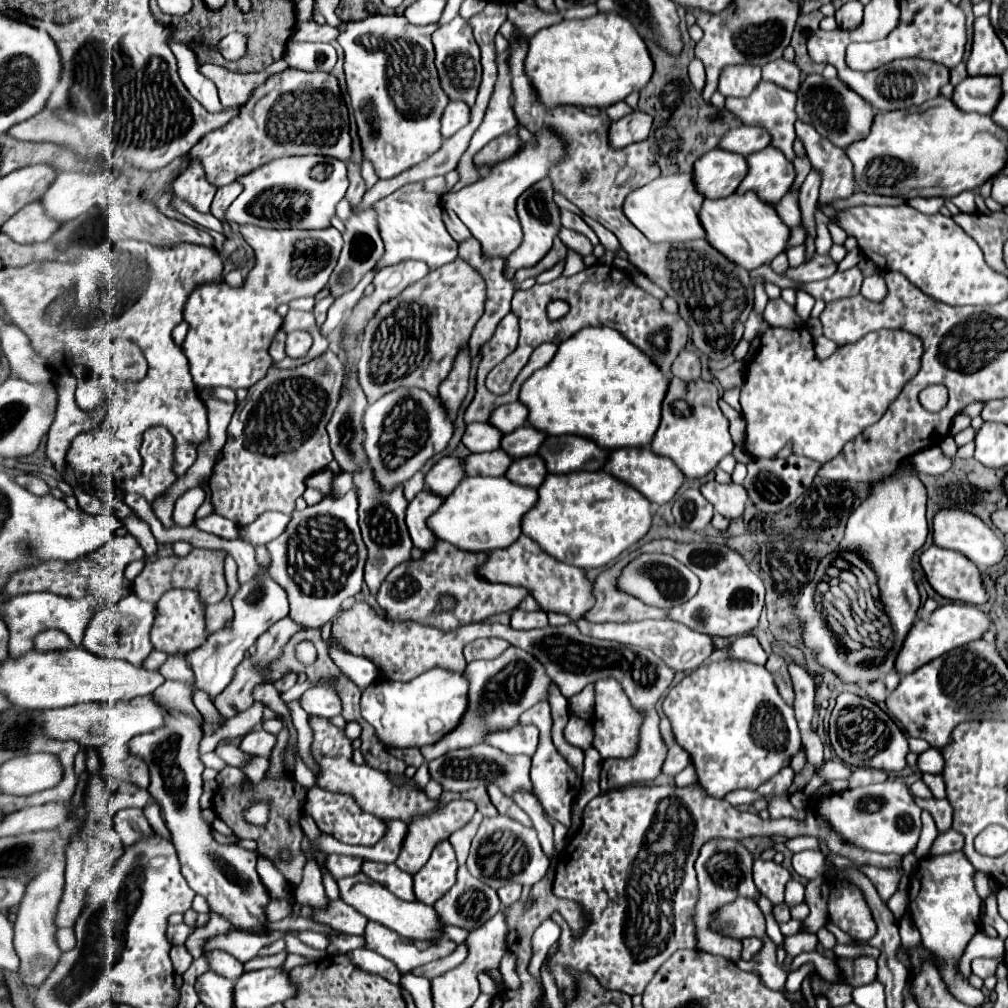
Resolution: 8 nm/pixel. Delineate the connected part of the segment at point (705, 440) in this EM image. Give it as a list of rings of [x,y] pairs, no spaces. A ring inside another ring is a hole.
[[[675,376],[669,382],[669,390],[661,408],[661,426],[655,432],[651,450],[659,456],[671,458],[685,474],[685,478],[703,478],[719,464],[723,456],[731,454],[735,448],[729,436],[729,422],[721,414],[717,400],[719,392],[713,382],[683,382]]]

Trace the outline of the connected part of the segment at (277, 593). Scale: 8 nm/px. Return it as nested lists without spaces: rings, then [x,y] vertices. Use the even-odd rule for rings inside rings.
[[[261,574],[247,584],[241,584],[237,594],[233,596],[233,610],[235,610],[235,618],[231,626],[221,628],[215,634],[209,634],[205,644],[189,654],[189,664],[197,678],[197,688],[209,692],[211,698],[215,698],[219,690],[223,690],[233,680],[235,666],[243,660],[245,652],[255,644],[255,640],[269,626],[273,626],[273,622],[279,622],[289,614],[289,602],[285,590],[279,584],[275,584],[269,576]]]

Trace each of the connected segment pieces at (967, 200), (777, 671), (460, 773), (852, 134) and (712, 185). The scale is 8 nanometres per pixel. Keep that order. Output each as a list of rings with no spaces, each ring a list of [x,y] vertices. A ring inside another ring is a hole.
[[[965,190],[963,194],[957,194],[951,198],[951,202],[961,208],[961,212],[975,212],[975,194],[971,190]]]
[[[771,654],[765,668],[769,670],[769,674],[773,676],[773,682],[781,694],[781,698],[787,702],[787,704],[793,704],[793,684],[791,684],[791,678],[787,674],[787,662],[779,656],[779,654]]]
[[[479,744],[479,746],[465,748],[465,750],[451,750],[451,752],[443,754],[441,758],[431,760],[429,774],[431,774],[431,780],[439,782],[443,790],[465,792],[465,790],[471,790],[477,786],[487,786],[487,784],[495,782],[507,796],[511,796],[519,788],[531,790],[529,766],[531,766],[529,756],[511,756],[489,744]]]
[[[811,74],[805,78],[803,86],[797,90],[797,106],[795,106],[797,120],[815,126],[823,138],[829,142],[835,142],[839,148],[847,148],[855,140],[861,140],[867,136],[873,120],[873,106],[869,106],[863,98],[859,98],[853,90],[849,90],[839,78],[835,80],[825,80],[821,74]],[[837,100],[837,108],[835,108]],[[837,110],[837,118],[835,118]]]
[[[719,148],[703,154],[693,166],[693,182],[703,198],[723,198],[733,194],[745,174],[745,158]]]

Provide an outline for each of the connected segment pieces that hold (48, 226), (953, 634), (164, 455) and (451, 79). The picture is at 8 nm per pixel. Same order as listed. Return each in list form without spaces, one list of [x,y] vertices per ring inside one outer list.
[[[33,202],[33,204],[27,204],[25,208],[21,208],[15,216],[11,216],[1,226],[1,232],[19,244],[31,244],[31,242],[47,240],[57,228],[59,228],[59,224],[55,220],[47,218],[41,202]]]
[[[961,602],[945,604],[945,606],[937,608],[929,618],[921,618],[911,626],[911,630],[903,642],[903,650],[899,652],[899,656],[895,660],[895,670],[899,674],[913,674],[917,668],[925,666],[927,662],[935,660],[937,656],[943,656],[945,652],[949,652],[953,648],[959,648],[963,644],[969,644],[969,642],[981,638],[983,632],[989,628],[989,624],[991,624],[989,616],[971,604],[961,604]]]
[[[149,428],[143,434],[143,444],[141,444],[141,458],[143,466],[139,476],[131,480],[123,480],[119,488],[129,494],[135,492],[143,496],[147,502],[151,502],[157,494],[167,490],[177,478],[173,472],[173,436],[165,428]]]
[[[457,16],[453,22],[437,28],[433,32],[433,46],[435,46],[435,66],[439,72],[439,80],[447,98],[467,102],[467,106],[475,104],[475,96],[481,84],[481,64],[479,64],[479,46],[473,40],[469,24]]]

